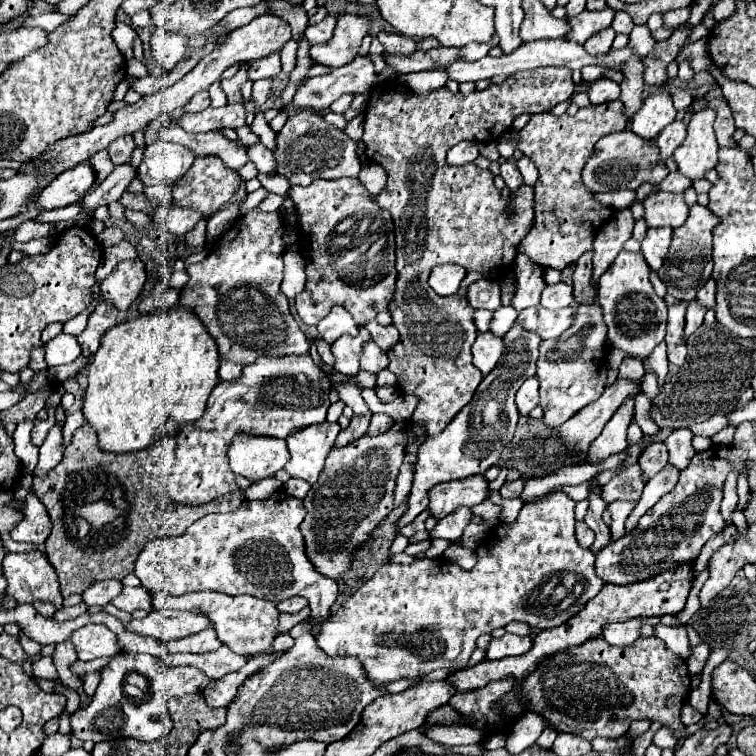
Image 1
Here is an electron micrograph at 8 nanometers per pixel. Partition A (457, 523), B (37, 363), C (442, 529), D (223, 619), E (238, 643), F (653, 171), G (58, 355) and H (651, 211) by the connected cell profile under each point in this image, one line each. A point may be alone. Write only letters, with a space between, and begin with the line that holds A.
A C
B
D E
F
G
H

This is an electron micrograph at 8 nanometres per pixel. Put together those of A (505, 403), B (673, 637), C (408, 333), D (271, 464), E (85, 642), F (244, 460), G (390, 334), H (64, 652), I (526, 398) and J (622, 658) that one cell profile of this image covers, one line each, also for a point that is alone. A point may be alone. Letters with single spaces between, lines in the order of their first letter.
A
B
C
D F
E
G
H
I
J

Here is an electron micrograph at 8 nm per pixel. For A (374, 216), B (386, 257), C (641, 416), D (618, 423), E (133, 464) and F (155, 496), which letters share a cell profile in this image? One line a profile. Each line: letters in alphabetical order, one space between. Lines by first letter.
A B
C
D
E F

